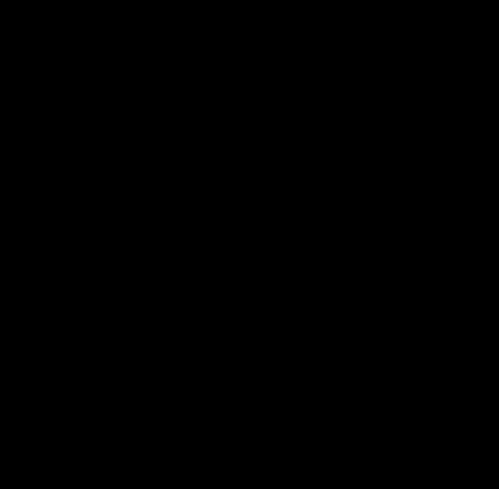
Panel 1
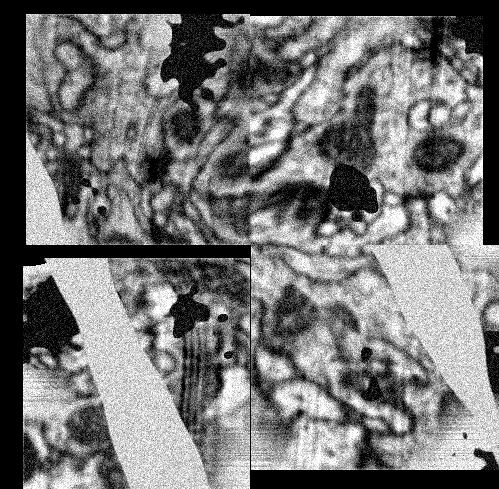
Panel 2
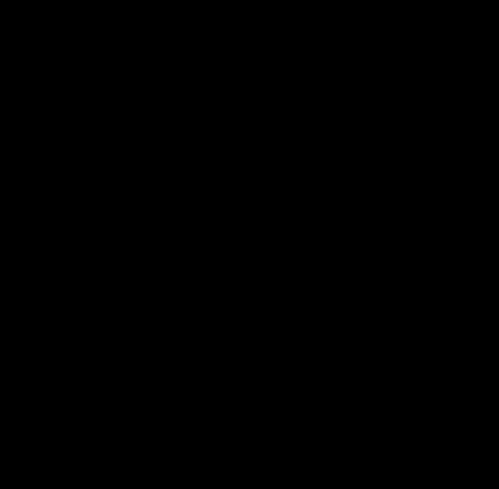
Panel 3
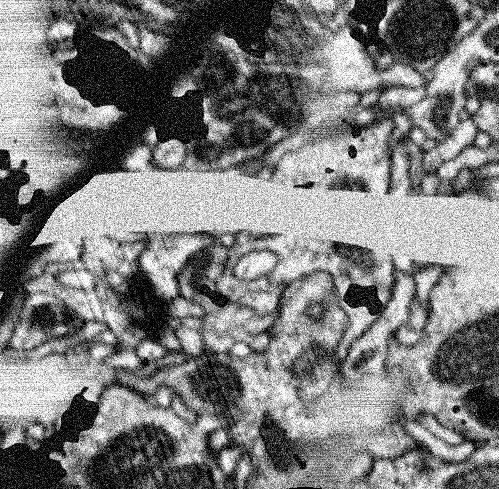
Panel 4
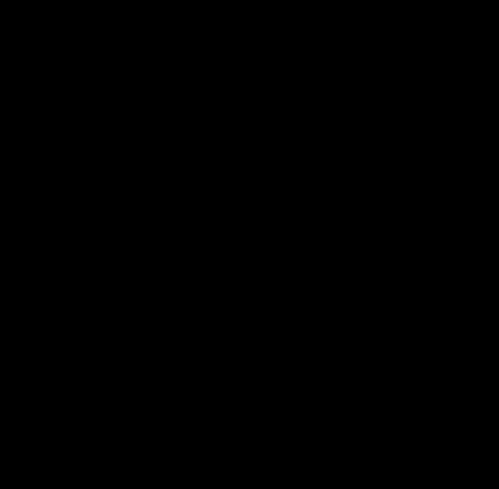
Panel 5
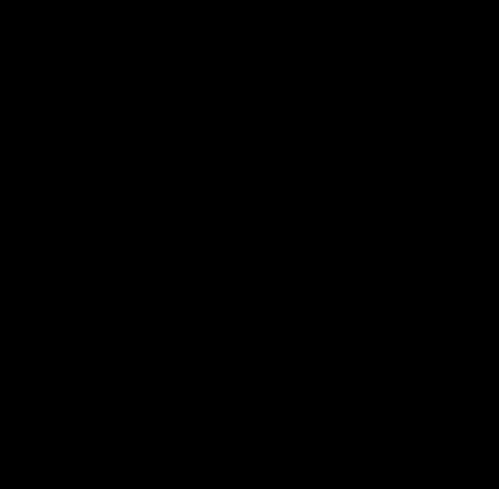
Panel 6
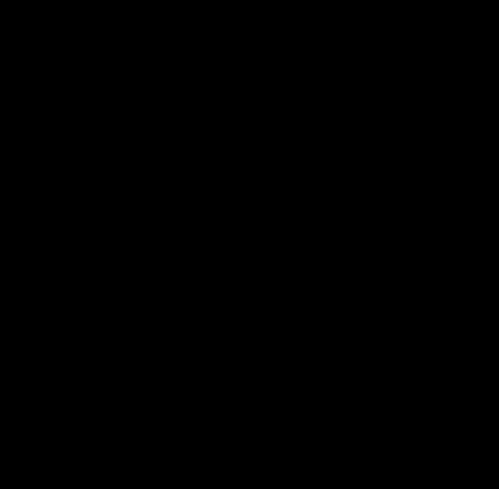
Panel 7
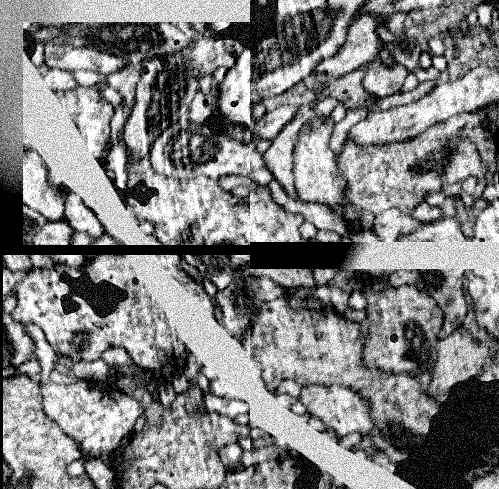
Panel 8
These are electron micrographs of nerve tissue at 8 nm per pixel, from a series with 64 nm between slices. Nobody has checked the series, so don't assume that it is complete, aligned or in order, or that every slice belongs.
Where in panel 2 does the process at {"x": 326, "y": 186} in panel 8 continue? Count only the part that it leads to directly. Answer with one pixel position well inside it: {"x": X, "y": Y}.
{"x": 319, "y": 104}

